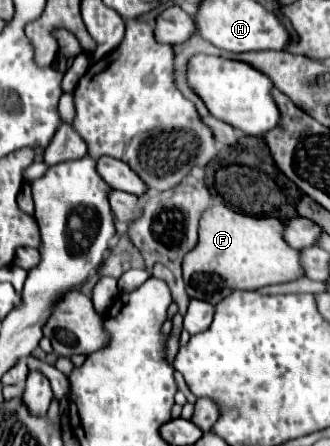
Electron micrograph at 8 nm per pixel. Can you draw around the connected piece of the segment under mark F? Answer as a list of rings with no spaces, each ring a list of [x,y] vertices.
[[[226,205],[208,207],[200,217],[198,245],[182,261],[186,293],[216,305],[236,289],[254,291],[302,277],[298,251],[284,241],[282,229],[284,225],[274,217],[250,217]]]

